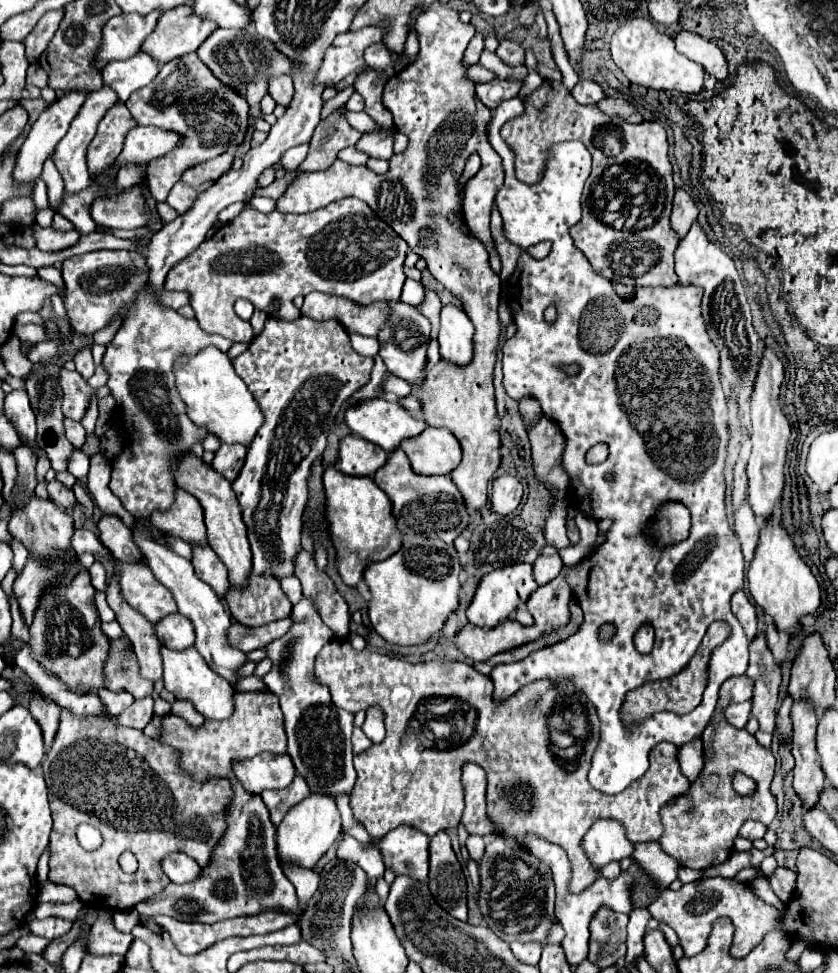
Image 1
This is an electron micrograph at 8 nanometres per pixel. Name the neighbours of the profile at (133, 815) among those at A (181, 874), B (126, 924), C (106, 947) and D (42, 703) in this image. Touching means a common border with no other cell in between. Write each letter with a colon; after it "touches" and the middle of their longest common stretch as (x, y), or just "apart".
A: touches (170, 854)
B: touches (124, 910)
C: touches (106, 910)
D: touches (56, 731)

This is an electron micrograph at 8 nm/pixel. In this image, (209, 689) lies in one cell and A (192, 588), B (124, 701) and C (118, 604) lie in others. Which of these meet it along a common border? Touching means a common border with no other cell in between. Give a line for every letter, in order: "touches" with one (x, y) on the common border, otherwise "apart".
A: touches (211, 667)
B: apart
C: touches (161, 661)

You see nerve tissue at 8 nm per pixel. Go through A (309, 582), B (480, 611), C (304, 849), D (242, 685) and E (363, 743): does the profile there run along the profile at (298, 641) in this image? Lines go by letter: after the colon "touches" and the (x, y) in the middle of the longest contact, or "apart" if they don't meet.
A: touches (319, 615)
B: apart
C: touches (322, 795)
D: touches (265, 685)
E: touches (351, 741)

